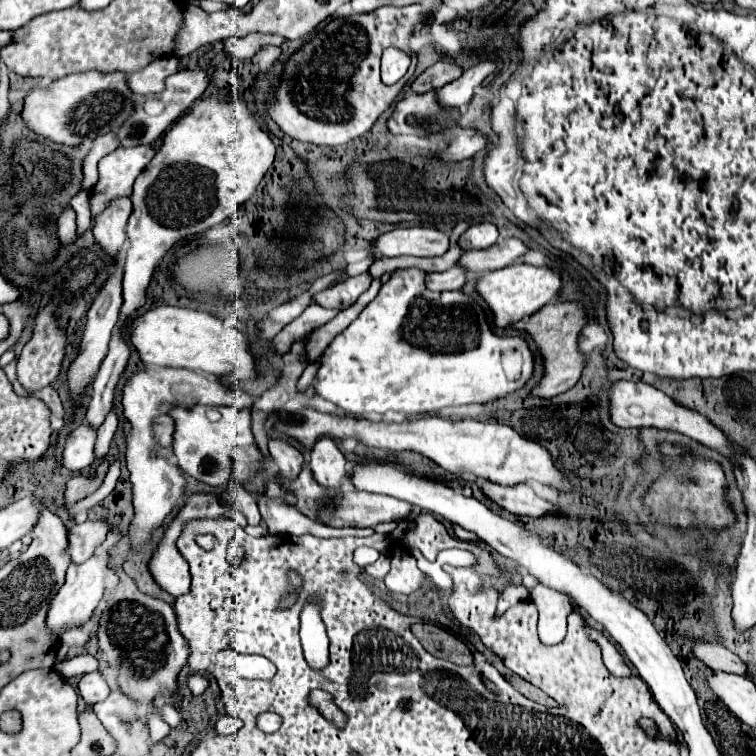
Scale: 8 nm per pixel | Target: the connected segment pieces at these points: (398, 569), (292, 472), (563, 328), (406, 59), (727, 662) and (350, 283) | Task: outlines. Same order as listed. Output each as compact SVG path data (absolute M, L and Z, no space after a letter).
M396 544L394 550L390 552L390 556L392 556L392 568L386 574L384 584L392 594L408 596L424 584L424 574L418 570L416 560L402 546Z
M270 438L268 450L270 450L270 456L272 456L274 464L278 466L280 474L284 474L286 478L294 478L300 472L304 458L302 458L302 452L296 450L296 446L292 442L280 440L280 438Z
M574 300L574 302L550 302L542 310L538 310L536 314L526 316L514 324L518 330L526 330L534 338L534 342L540 346L540 352L546 362L544 378L542 378L540 386L534 388L536 396L550 398L550 396L562 394L562 392L570 390L580 380L586 360L584 360L584 354L580 352L580 346L578 346L578 334L586 326L586 322L588 322L586 306L582 302Z
M388 48L382 54L382 80L386 84L396 84L410 66L410 54L400 48Z
M694 644L694 656L698 656L702 662L706 662L712 670L720 670L726 674L748 674L746 664L742 664L742 660L730 652L724 646L716 646L716 644Z
M370 272L366 274L360 274L360 276L352 276L348 278L346 282L334 286L334 288L328 288L328 290L322 290L314 296L314 300L324 306L324 308L332 308L332 310L346 310L348 306L352 306L358 296L368 290L372 282L372 276Z

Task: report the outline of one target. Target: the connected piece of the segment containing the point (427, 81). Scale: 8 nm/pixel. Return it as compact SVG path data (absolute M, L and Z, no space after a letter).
M436 62L430 68L426 68L414 82L412 82L412 90L418 94L430 92L430 90L438 90L442 86L446 86L448 82L460 78L462 68L456 62Z

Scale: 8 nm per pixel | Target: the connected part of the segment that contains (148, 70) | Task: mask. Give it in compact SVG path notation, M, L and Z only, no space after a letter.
M178 56L154 60L144 70L132 72L128 76L128 86L132 88L132 92L138 92L142 96L160 94L160 90L164 90L166 78L178 72L178 64L180 64L180 58Z

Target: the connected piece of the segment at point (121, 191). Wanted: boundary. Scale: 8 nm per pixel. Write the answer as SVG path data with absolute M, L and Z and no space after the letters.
M132 146L118 148L100 160L100 180L90 194L92 218L104 210L104 204L108 200L118 196L130 196L136 176L146 168L152 156L152 146Z

